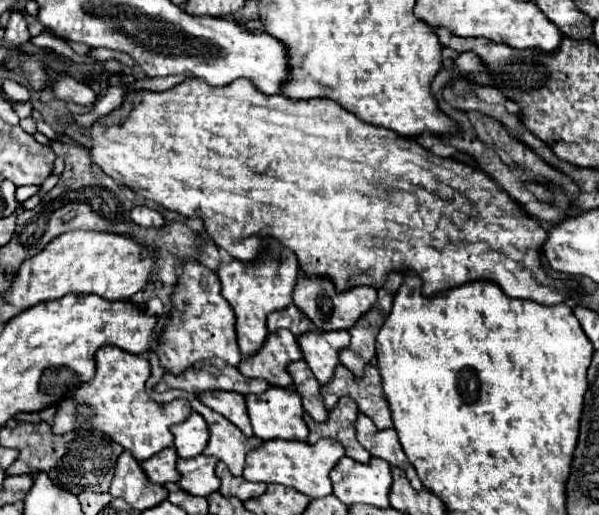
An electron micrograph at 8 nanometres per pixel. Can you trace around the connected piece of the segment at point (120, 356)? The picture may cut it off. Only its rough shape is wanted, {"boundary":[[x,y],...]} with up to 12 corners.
{"boundary":[[118,346],[58,406],[52,432],[100,430],[138,462],[172,446],[188,400],[156,404]]}

